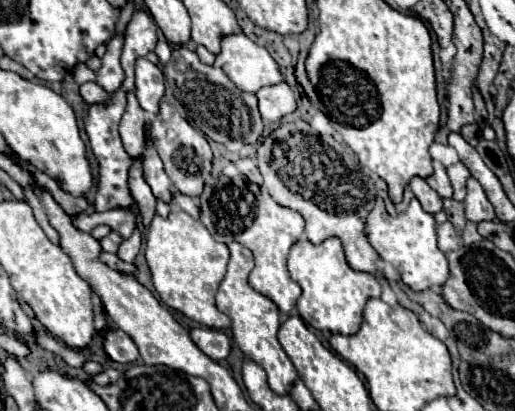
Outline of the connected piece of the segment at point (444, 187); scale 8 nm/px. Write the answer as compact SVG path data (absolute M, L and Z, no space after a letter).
M434 162L434 174L426 178L426 182L430 184L432 190L438 192L440 198L452 198L452 190L450 190L450 180L446 174L446 168L440 162Z

